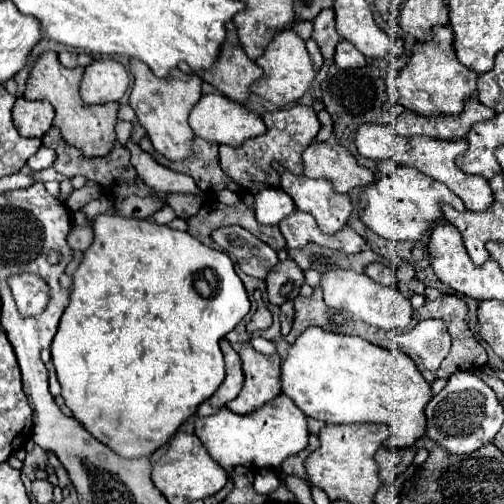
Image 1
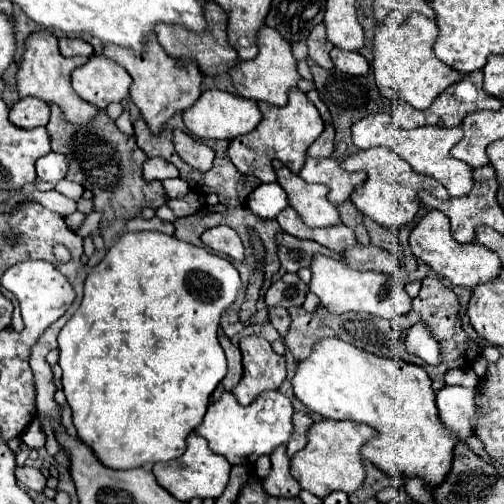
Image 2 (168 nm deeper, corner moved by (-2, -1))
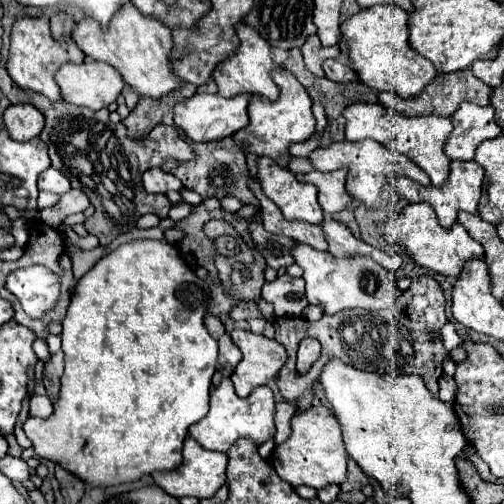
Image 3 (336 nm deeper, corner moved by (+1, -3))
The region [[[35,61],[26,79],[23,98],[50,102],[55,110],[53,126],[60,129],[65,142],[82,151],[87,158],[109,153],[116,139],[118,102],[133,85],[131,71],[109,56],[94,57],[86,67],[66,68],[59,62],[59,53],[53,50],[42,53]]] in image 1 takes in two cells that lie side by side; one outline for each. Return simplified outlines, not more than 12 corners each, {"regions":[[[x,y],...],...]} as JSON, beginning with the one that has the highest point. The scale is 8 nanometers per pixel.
{"regions":[[[47,50],[23,98],[46,99],[53,126],[87,158],[109,153],[119,104],[85,104],[85,67]],[[92,58],[79,93],[85,104],[119,102],[133,76],[119,60]]]}

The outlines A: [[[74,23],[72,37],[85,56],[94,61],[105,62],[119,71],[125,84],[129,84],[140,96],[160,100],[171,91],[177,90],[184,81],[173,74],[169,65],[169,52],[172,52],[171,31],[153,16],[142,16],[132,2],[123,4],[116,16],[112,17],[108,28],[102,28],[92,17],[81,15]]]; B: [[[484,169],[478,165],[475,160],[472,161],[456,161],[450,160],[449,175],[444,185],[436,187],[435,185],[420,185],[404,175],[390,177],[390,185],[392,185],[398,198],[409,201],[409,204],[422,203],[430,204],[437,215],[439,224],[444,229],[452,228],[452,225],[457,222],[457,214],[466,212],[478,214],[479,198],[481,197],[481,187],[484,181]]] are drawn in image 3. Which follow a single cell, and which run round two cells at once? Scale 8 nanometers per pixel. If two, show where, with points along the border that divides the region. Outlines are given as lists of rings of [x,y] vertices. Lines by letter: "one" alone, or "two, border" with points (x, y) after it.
A: one
B: one

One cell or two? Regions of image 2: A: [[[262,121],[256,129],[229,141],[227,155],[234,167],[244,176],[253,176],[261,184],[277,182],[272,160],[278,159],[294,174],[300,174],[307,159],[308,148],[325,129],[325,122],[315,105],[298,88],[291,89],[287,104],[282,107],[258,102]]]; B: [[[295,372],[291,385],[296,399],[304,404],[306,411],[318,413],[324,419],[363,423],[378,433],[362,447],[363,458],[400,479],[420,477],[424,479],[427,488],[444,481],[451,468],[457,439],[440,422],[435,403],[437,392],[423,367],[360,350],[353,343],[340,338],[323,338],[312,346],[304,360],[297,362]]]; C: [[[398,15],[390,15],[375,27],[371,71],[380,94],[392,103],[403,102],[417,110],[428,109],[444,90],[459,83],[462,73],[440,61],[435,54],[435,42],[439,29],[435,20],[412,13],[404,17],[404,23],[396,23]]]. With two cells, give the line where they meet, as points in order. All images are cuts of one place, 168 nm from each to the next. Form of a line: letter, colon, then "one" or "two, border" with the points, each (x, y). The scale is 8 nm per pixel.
A: one
B: one
C: one

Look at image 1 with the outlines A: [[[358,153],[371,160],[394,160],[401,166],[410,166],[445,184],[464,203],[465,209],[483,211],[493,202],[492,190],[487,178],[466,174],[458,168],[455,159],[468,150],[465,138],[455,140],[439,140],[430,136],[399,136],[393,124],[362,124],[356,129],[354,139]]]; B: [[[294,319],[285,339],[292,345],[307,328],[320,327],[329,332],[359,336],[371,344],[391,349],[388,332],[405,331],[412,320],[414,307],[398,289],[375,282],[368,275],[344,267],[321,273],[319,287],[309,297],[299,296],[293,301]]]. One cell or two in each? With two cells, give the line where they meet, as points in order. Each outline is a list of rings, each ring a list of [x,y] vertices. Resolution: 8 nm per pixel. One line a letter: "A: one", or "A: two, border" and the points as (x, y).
A: one
B: two, border (318, 288), (323, 300), (331, 307), (344, 309), (355, 319), (381, 327), (387, 332)

